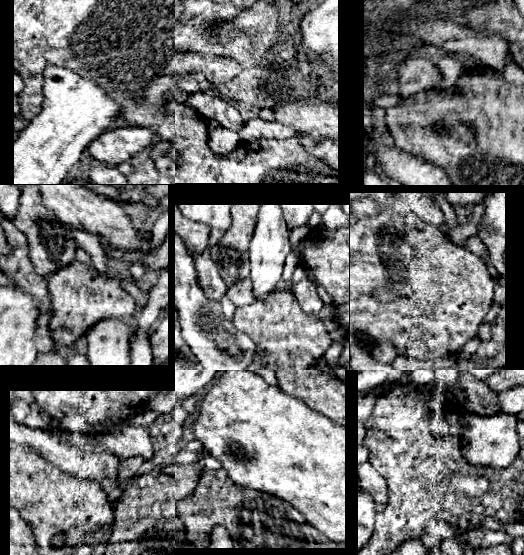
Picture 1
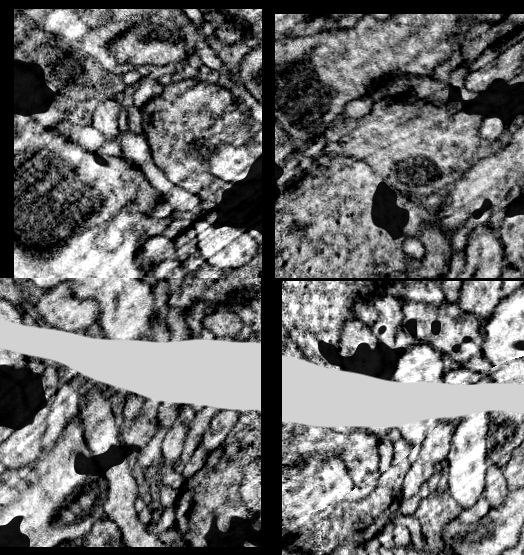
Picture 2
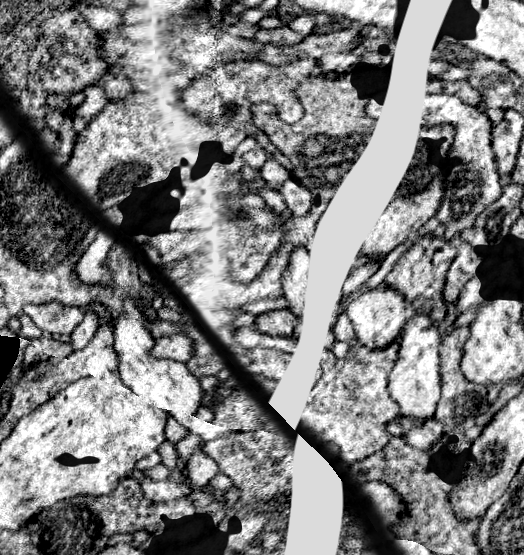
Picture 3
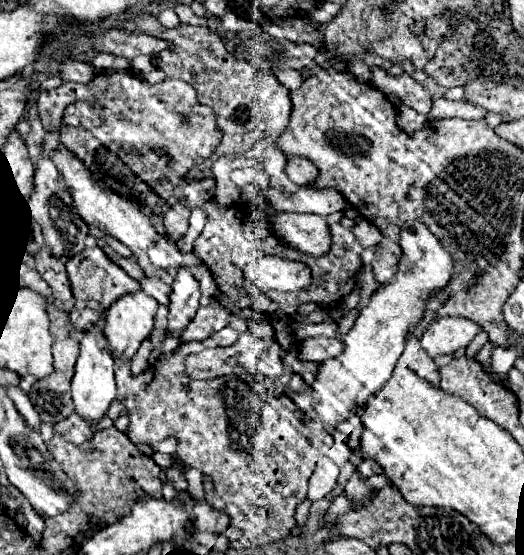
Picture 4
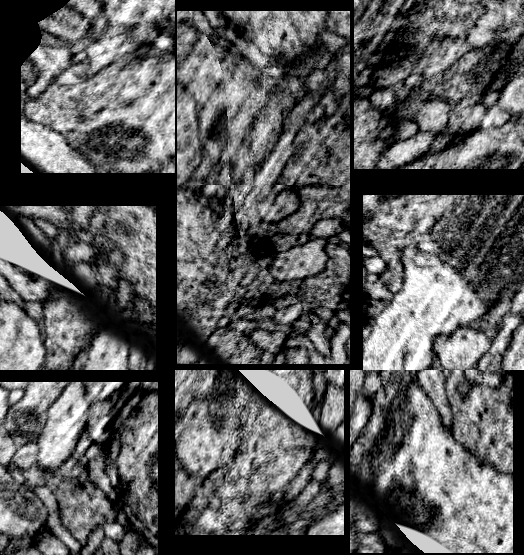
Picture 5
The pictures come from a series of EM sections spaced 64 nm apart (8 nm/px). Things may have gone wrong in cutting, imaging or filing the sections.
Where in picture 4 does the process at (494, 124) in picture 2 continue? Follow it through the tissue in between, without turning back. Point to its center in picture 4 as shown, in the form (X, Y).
(72, 71)

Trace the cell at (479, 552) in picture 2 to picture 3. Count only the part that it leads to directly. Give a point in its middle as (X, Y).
(496, 456)

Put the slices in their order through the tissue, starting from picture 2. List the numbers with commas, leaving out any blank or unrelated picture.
2, 5, 1, 4, 3

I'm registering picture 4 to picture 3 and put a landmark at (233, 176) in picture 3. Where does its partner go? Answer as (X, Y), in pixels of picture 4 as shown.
(244, 185)

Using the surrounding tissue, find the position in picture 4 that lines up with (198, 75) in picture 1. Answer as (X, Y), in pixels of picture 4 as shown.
(396, 60)

